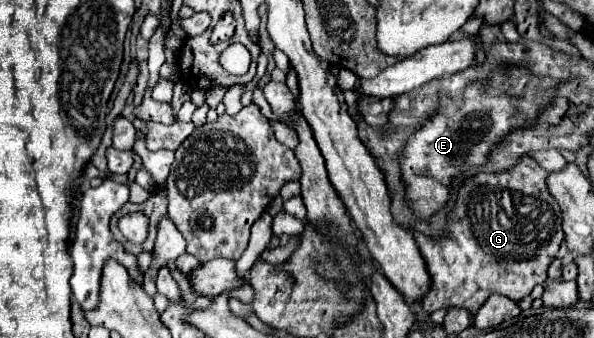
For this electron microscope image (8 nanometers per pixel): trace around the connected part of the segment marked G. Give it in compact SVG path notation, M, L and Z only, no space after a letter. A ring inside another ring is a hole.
M521 157L503 173L479 173L457 189L457 201L445 225L451 237L435 239L413 229L431 277L431 289L421 301L427 315L449 305L465 307L475 315L489 295L499 293L519 301L547 279L547 267L559 251L563 229L561 209L549 195L545 177L547 171L531 157Z

